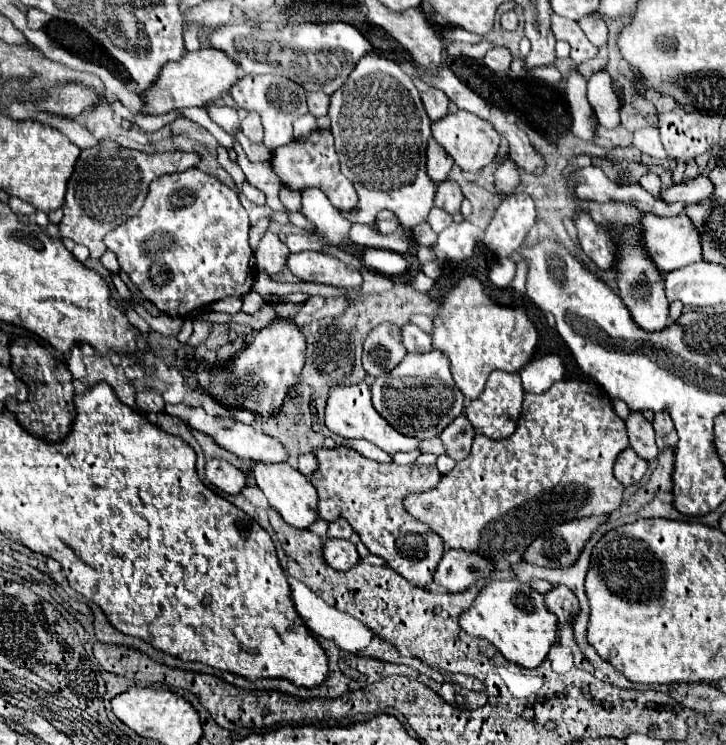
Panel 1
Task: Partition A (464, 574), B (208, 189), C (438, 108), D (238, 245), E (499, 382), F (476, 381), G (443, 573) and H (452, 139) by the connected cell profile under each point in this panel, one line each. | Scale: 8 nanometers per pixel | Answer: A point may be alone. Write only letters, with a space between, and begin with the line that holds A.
A G
B D
C
E
F
H

